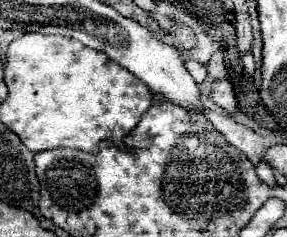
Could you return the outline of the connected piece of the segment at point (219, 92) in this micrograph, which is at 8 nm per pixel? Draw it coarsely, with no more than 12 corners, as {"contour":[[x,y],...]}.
{"contour":[[229,80],[215,82],[211,92],[215,104],[235,112],[235,92]]}

